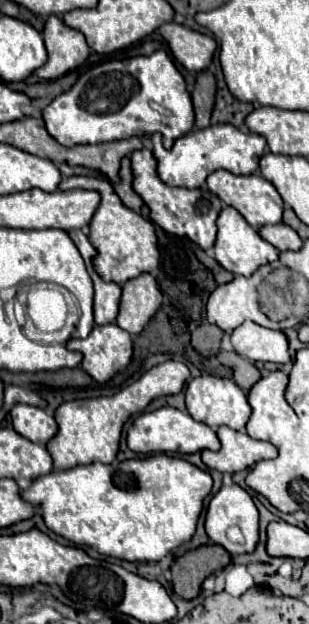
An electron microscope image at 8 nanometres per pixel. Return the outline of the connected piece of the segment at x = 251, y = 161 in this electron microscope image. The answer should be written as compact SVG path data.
M210 125L206 129L194 129L194 133L186 133L184 137L176 139L172 149L164 149L162 141L158 135L152 135L152 155L156 159L156 171L158 177L170 185L170 187L186 187L186 189L198 189L206 177L218 169L226 169L234 175L250 175L258 169L258 161L264 155L264 147L266 147L266 139L262 135L252 135L252 133L242 133L240 129L236 129L234 125Z

